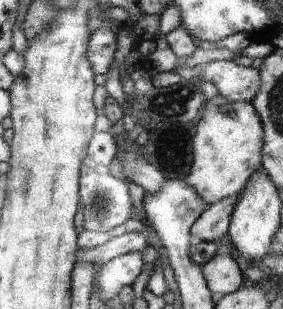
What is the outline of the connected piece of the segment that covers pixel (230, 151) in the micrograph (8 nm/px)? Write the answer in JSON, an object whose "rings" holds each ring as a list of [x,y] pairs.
{"rings":[[[218,95],[208,100],[204,108],[195,130],[192,168],[185,182],[191,184],[209,206],[220,199],[239,195],[251,176],[262,168],[264,131],[258,113],[249,102],[231,101]]]}

